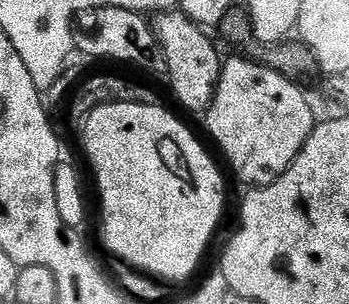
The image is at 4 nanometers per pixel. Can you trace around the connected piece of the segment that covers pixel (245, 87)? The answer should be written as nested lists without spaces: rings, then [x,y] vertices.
[[[233,58],[230,62],[228,59],[221,67],[213,103],[203,115],[210,136],[225,153],[230,168],[237,173],[238,180],[246,182],[246,187],[249,188],[270,186],[272,182],[279,180],[279,176],[283,176],[283,172],[291,168],[303,144],[307,144],[315,125],[313,106],[309,103],[308,96],[301,91],[302,87],[267,65],[258,66],[249,58]]]

